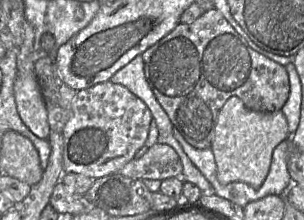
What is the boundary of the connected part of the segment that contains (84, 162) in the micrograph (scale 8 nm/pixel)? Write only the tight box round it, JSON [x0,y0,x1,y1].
[62,81,152,179]

